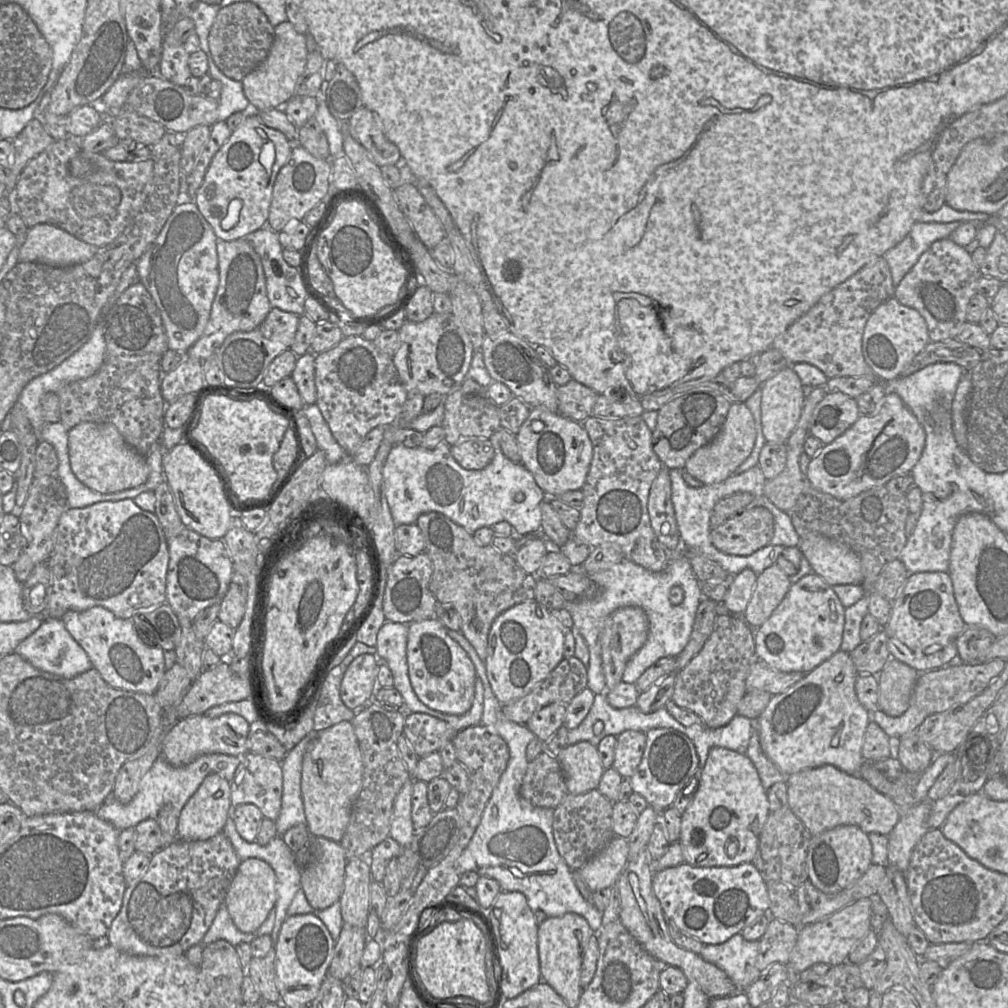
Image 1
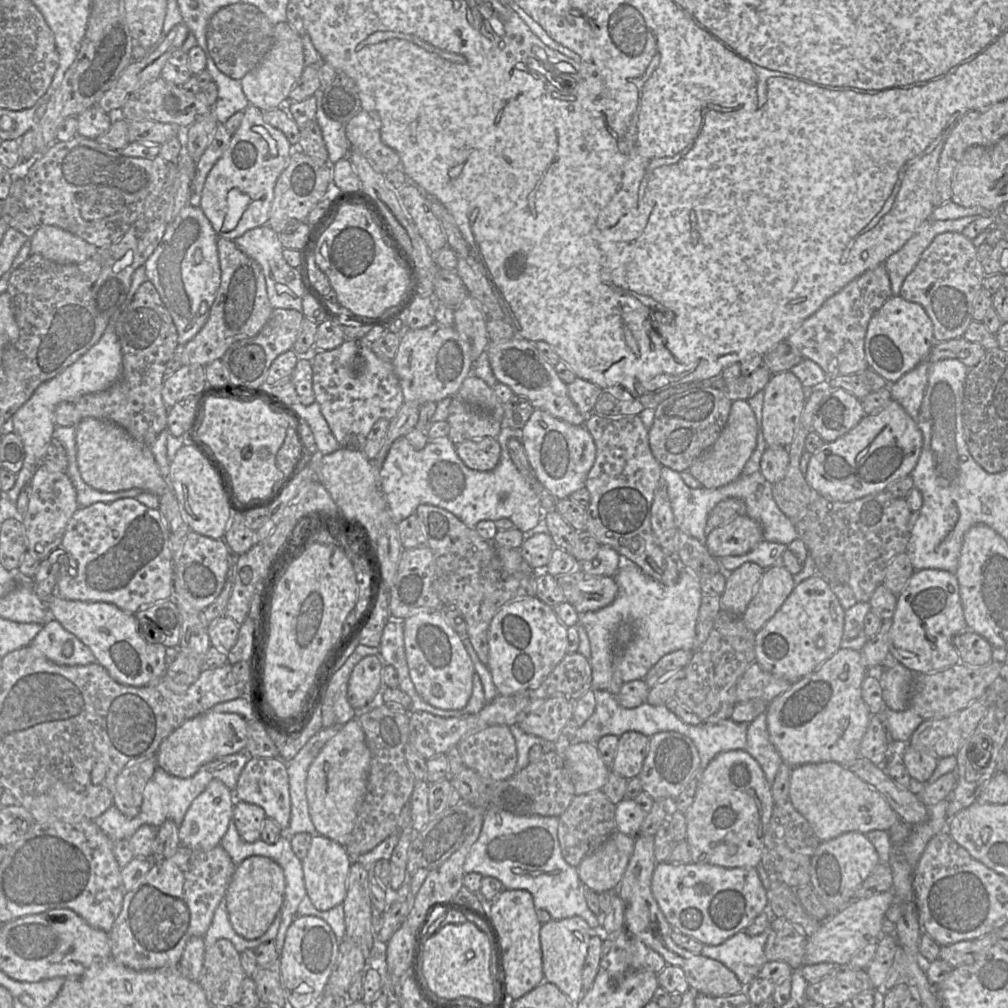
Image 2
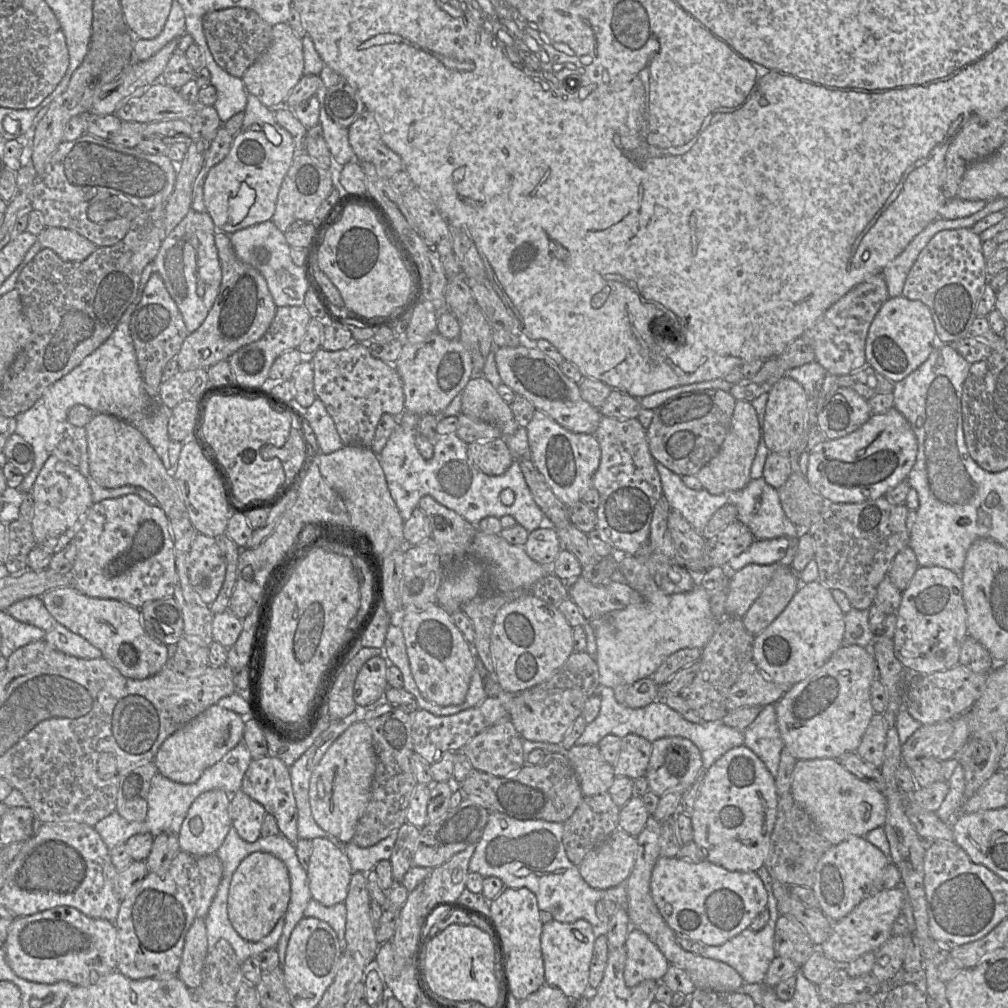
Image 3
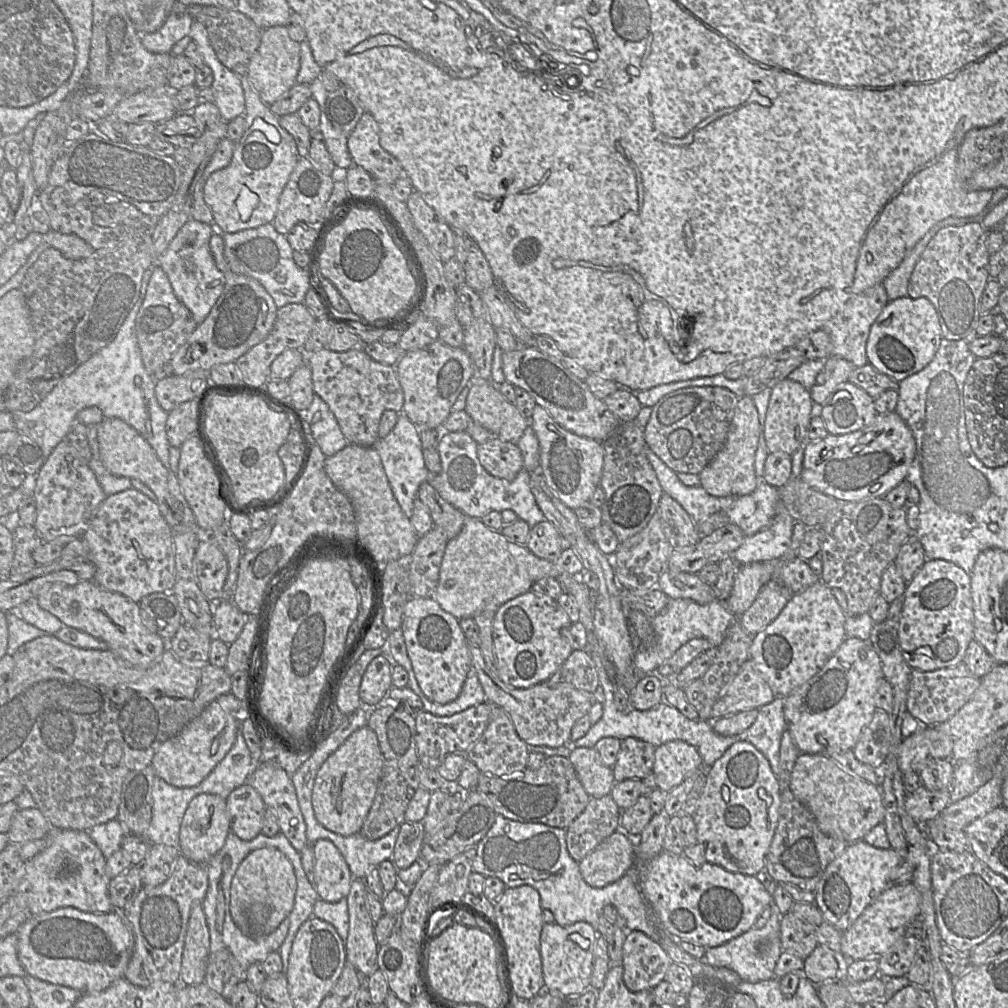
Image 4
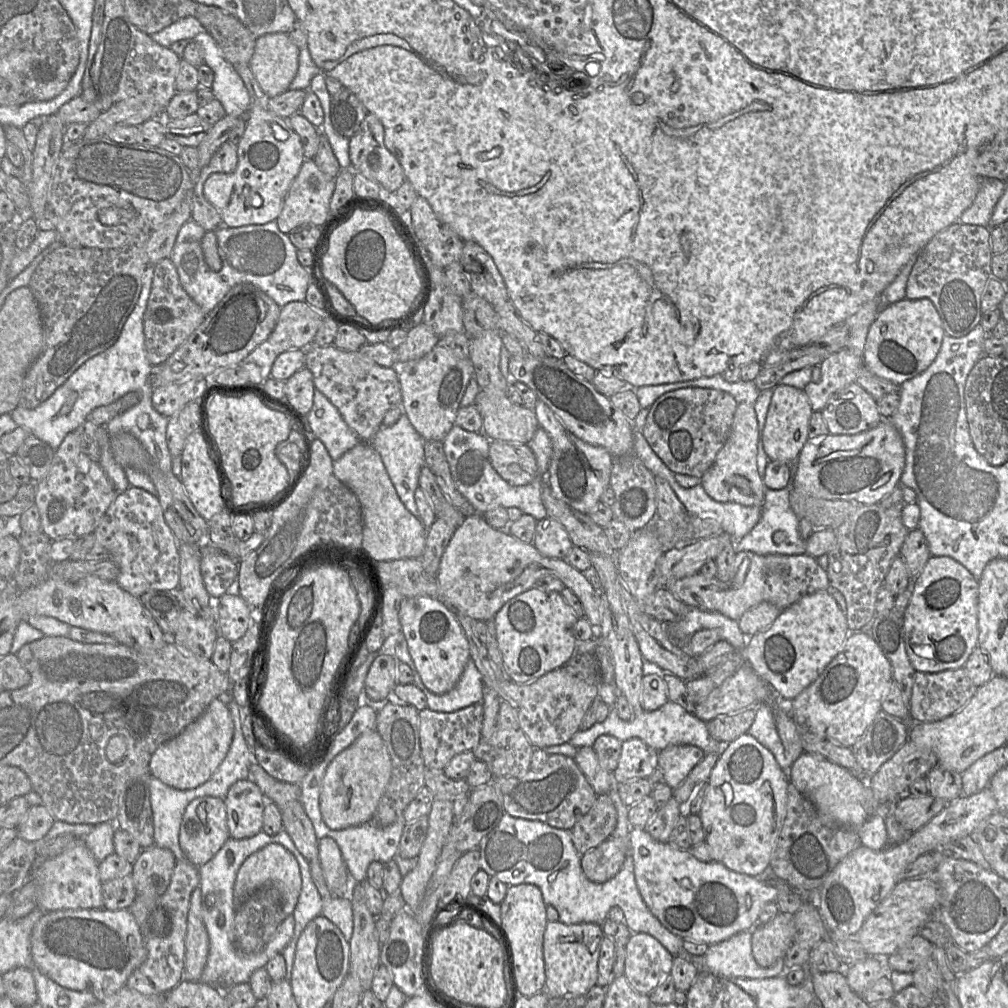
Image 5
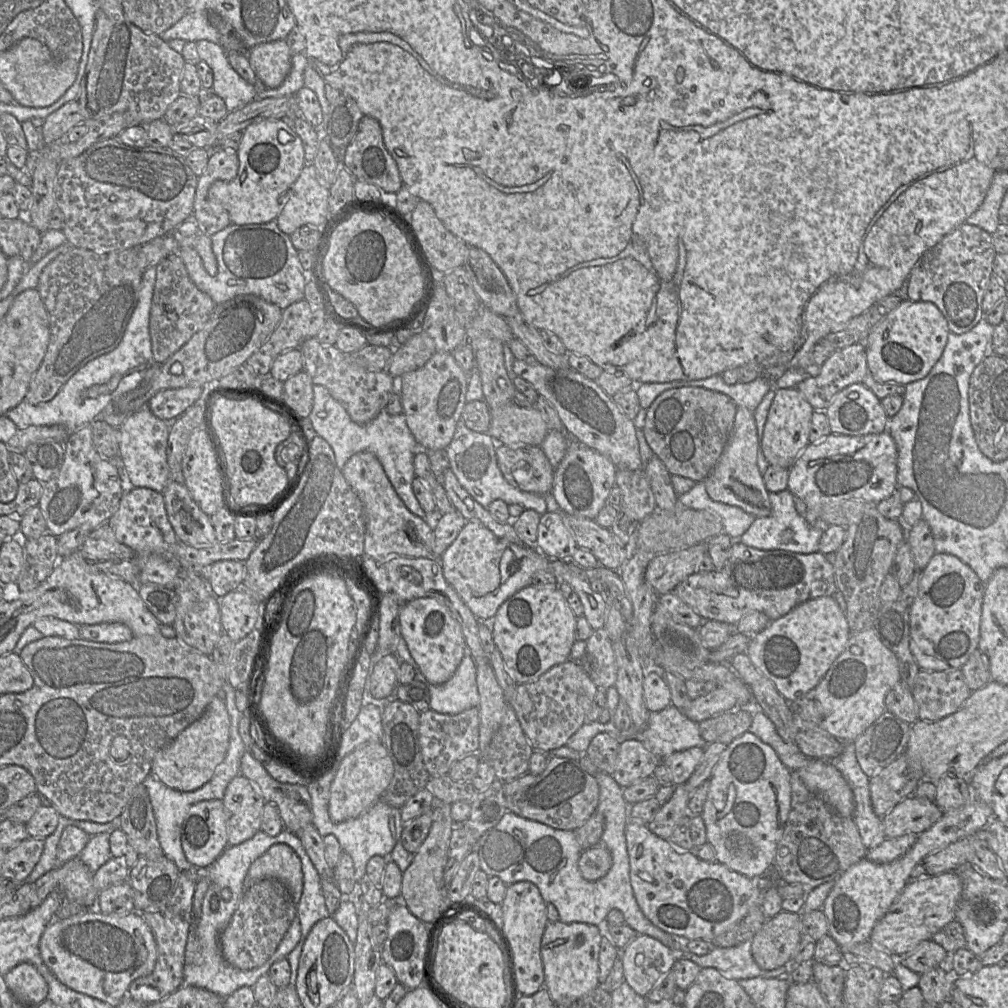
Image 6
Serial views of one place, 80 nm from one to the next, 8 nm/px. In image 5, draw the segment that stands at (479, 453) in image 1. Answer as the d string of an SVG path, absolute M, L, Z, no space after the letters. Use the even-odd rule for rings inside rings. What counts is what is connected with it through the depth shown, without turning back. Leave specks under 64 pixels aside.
M491 441L489 460L495 471L512 486L527 485L537 476L536 457L527 444Z

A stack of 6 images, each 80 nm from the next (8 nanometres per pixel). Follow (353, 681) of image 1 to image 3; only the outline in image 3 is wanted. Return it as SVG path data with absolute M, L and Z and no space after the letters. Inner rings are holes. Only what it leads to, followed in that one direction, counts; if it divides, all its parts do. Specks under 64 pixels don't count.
M380 655L370 658L360 669L354 684L354 700L358 706L376 702L388 687L388 666Z

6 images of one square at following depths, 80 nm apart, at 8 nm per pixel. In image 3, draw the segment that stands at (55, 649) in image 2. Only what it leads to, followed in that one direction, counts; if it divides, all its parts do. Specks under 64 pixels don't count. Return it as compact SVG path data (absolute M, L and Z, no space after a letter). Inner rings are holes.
M59 623L54 629L45 633L44 641L51 647L77 658L96 659L102 657L102 652L98 648Z

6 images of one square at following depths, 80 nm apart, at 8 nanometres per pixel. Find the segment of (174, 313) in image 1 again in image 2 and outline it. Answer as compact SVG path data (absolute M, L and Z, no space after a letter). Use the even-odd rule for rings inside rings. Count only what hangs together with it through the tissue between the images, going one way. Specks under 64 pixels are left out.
M188 204L167 224L161 242L144 264L146 279L154 285L172 317L179 347L201 330L216 298L221 282L218 237L202 209Z

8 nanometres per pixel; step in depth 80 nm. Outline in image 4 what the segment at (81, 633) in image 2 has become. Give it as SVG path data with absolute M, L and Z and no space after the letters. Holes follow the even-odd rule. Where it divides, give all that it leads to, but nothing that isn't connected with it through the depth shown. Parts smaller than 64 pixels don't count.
M84 581L75 586L54 584L43 589L36 598L39 606L57 617L65 626L85 632L108 644L109 650L136 667L149 667L164 652L164 640L151 632L144 623L139 603L98 586L94 581Z

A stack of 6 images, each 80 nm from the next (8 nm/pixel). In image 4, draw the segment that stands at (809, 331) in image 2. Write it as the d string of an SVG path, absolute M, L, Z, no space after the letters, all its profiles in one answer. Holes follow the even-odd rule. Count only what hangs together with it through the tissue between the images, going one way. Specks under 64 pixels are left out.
M883 283L867 288L863 292L850 298L822 327L827 332L832 343L830 356L841 357L853 364L855 368L868 363L866 343L872 324L889 302Z

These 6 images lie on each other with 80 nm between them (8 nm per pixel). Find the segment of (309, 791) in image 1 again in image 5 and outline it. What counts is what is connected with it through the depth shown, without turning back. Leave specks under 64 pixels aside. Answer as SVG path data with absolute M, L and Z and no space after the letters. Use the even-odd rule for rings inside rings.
M377 730L366 731L328 765L319 798L325 824L342 830L370 822L392 773L391 758Z

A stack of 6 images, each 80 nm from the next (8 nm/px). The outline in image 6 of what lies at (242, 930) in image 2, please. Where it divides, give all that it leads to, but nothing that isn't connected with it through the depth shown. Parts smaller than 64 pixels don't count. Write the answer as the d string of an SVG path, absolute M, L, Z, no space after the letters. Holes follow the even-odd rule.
M287 844L272 845L262 856L253 861L245 877L245 890L263 879L276 879L288 889L297 905L303 893L301 860Z

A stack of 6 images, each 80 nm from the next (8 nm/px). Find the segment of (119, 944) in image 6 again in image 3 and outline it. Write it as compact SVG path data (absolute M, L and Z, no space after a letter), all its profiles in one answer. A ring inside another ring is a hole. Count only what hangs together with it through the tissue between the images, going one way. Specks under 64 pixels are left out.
M57 906L31 916L15 918L8 929L3 947L9 966L20 978L41 984L65 981L74 986L88 986L117 970L116 939L117 929L114 922L89 917L74 907Z

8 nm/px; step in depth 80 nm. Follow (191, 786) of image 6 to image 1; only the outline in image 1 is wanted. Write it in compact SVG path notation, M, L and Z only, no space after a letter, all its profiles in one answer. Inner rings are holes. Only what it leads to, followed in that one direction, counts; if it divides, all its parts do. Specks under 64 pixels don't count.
M235 713L222 714L215 718L193 715L181 719L162 740L161 757L170 765L181 767L206 754L226 754L242 757L250 750L250 724Z

